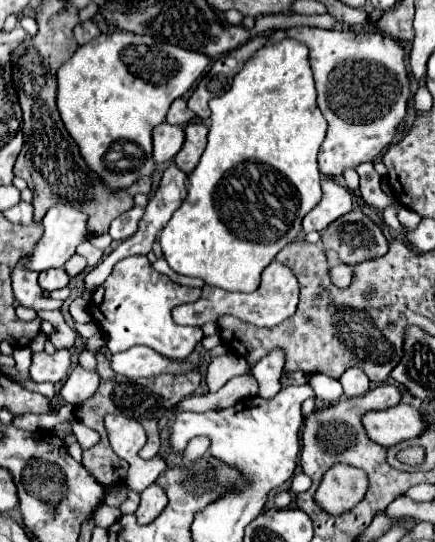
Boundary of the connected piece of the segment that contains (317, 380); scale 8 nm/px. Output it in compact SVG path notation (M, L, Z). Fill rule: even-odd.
M313 374L313 376L309 376L309 382L311 382L317 398L327 404L333 404L343 396L341 384L335 378L329 378L325 374Z

